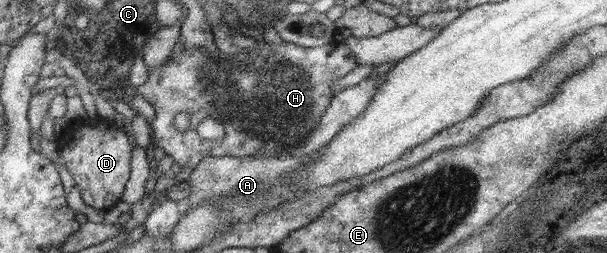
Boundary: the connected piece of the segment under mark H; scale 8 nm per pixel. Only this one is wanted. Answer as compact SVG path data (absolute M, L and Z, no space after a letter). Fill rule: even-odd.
M263 34L260 37L260 41L255 40L256 45L252 49L246 49L243 54L234 54L232 57L220 54L217 61L206 55L206 49L186 45L180 38L182 47L176 46L171 56L154 70L148 71L146 81L133 90L133 93L139 94L138 97L148 101L155 111L155 117L149 126L152 128L152 147L160 147L181 169L192 169L208 153L218 157L279 157L282 151L300 145L306 135L310 135L310 131L318 125L324 109L328 107L333 94L330 85L356 67L354 54L341 37L336 42L330 41L309 48L283 40L280 44L270 43L264 40ZM176 113L185 113L188 116L188 127L182 132L174 128L172 122ZM206 117L222 124L224 137L208 141L197 134L196 126Z

